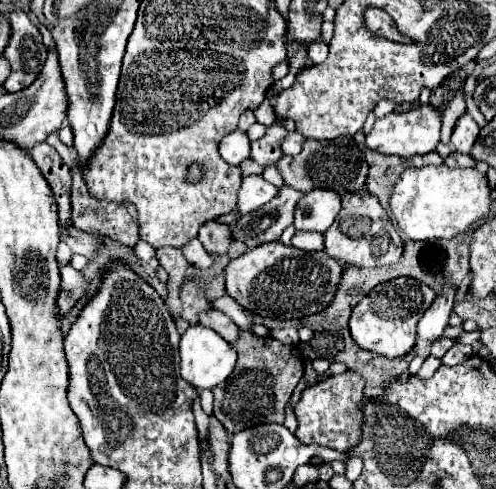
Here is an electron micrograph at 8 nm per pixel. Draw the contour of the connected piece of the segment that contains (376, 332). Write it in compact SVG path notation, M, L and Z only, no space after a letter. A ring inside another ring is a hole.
M397 277L389 283L381 283L367 297L363 297L351 313L349 331L357 347L367 349L371 353L379 353L383 357L401 357L415 345L415 325L421 315L431 307L435 301L435 291L411 277Z

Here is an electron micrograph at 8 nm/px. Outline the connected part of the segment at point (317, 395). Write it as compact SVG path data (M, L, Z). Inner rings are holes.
M345 371L341 375L333 375L315 387L307 387L301 395L301 401L295 407L295 417L299 421L297 439L301 443L317 443L337 451L349 451L361 439L361 403L363 403L363 379Z

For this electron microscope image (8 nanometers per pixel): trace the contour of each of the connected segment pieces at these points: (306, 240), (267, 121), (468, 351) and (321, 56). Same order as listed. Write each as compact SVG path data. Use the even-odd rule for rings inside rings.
M297 231L291 245L297 249L303 249L303 251L321 251L323 249L323 235L321 233Z
M267 99L263 101L261 107L255 109L255 117L257 117L257 121L263 123L263 125L271 125L271 123L277 119L277 115L275 115L275 111L273 111L273 107L271 107L271 103L269 103Z
M455 343L445 355L443 355L443 365L447 365L447 367L453 367L453 365L457 365L457 363L461 363L461 361L465 361L465 359L469 359L473 355L473 347L471 345L461 345L461 343Z
M315 41L309 45L309 55L313 59L313 63L323 63L327 59L327 53L329 53L329 47L323 43L323 41Z

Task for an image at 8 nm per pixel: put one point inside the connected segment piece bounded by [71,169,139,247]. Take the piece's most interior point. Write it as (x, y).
(116, 220)

